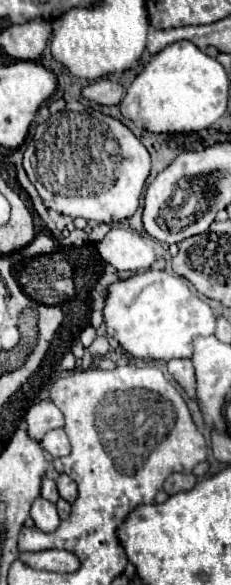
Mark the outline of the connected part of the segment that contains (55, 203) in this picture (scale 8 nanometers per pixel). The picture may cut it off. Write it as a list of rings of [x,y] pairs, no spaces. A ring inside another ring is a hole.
[[[69,102],[47,122],[35,126],[35,134],[25,148],[23,168],[49,210],[89,222],[105,222],[110,230],[115,226],[131,228],[153,240],[155,262],[149,268],[171,268],[166,253],[154,250],[168,249],[169,245],[149,236],[142,224],[142,198],[151,170],[150,154],[123,122],[81,102]]]

